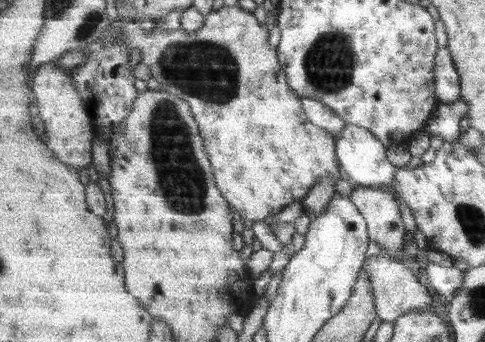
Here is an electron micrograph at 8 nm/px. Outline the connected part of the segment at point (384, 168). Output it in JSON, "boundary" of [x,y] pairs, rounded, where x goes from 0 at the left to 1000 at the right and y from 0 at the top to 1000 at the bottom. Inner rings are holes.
{"boundary":[[[715,365],[693,409],[693,442],[699,444],[703,491],[744,547],[804,544],[812,532],[821,491],[802,468],[798,430],[757,374]]]}

